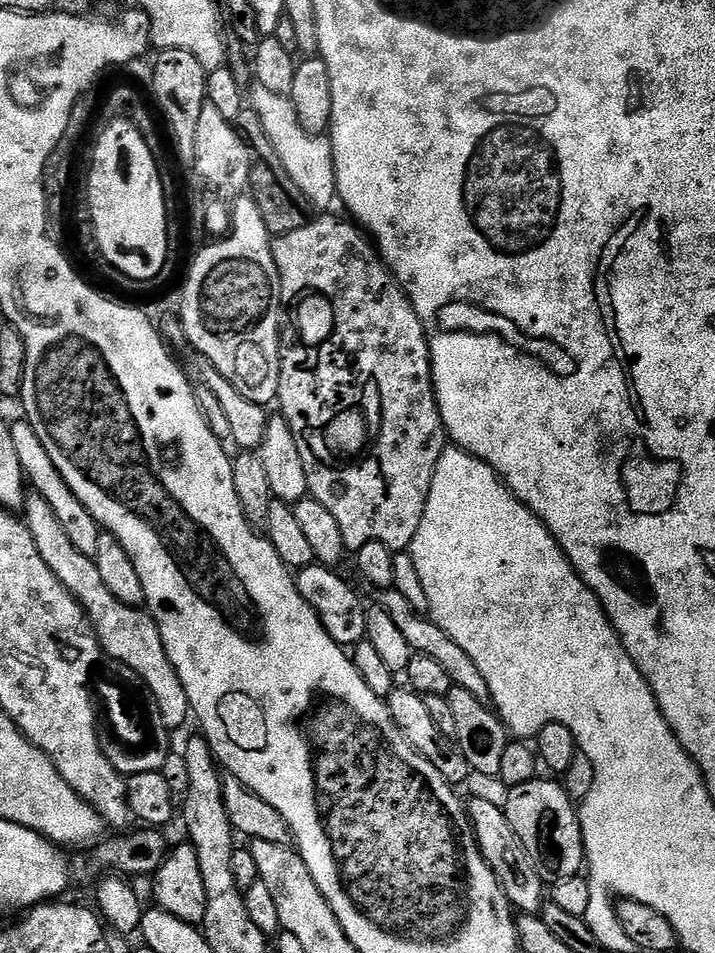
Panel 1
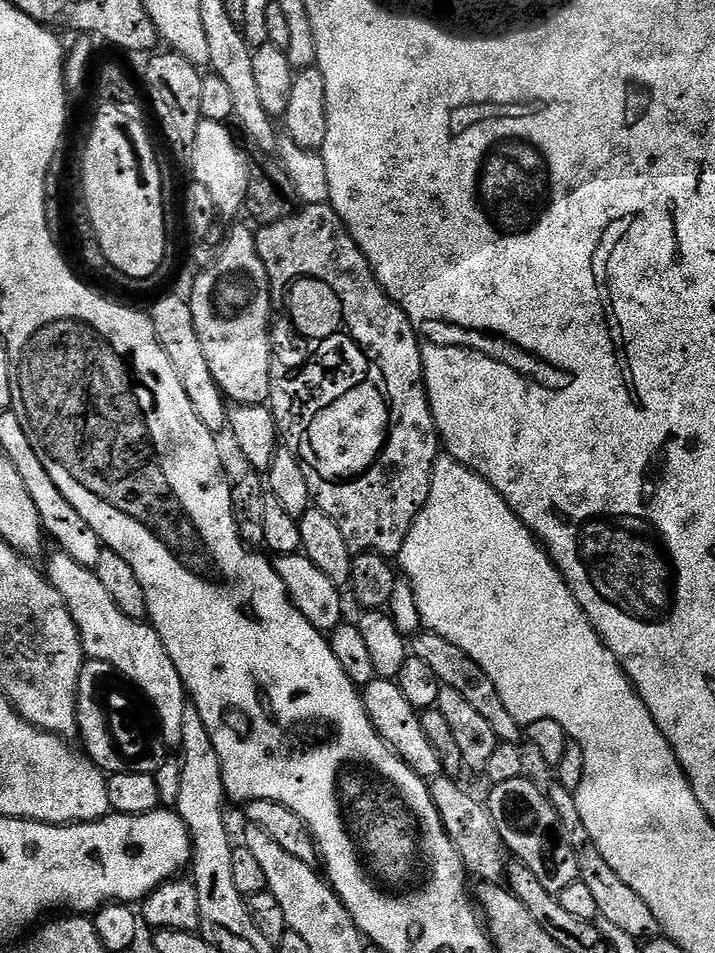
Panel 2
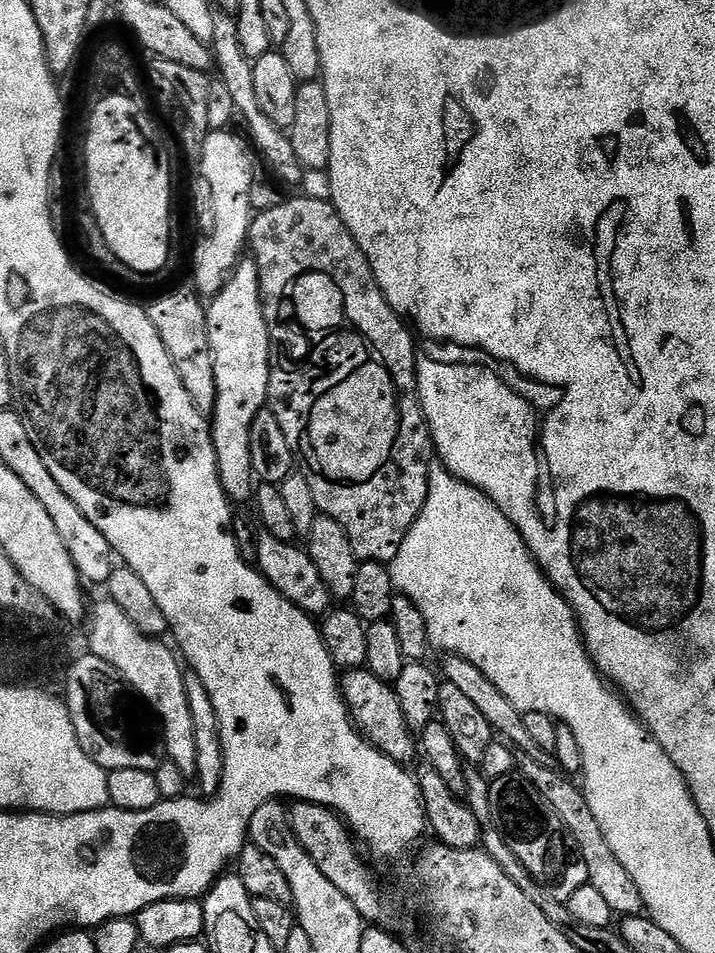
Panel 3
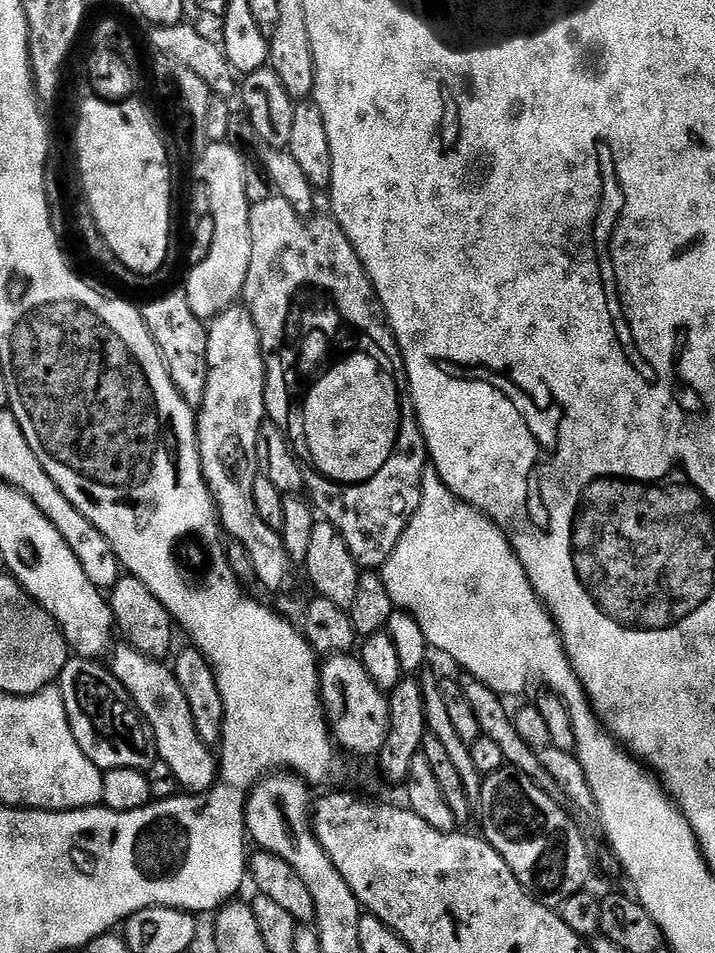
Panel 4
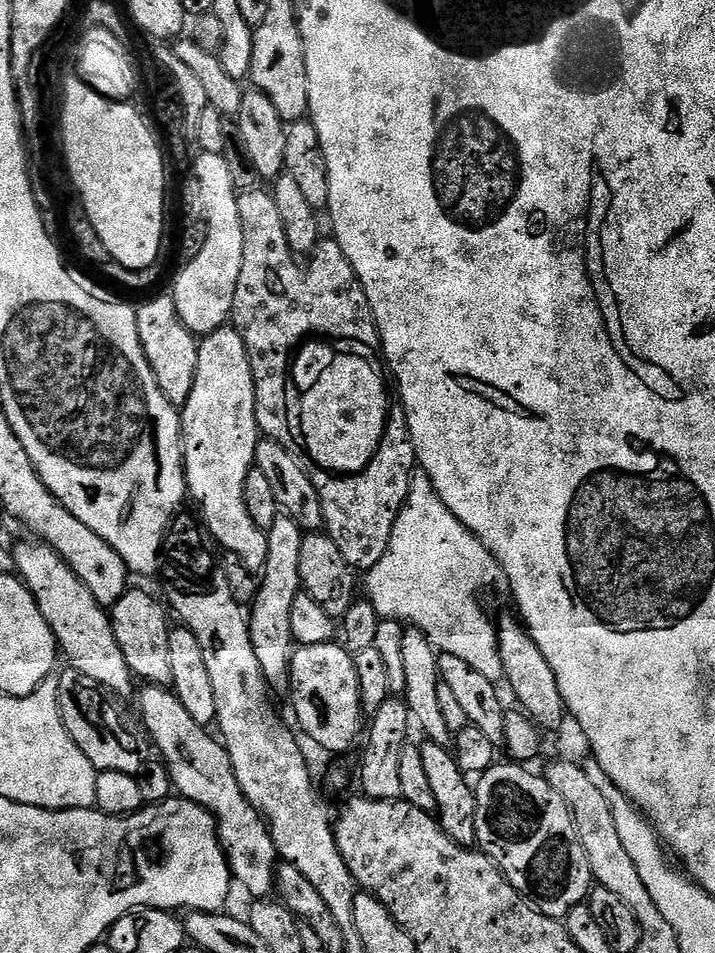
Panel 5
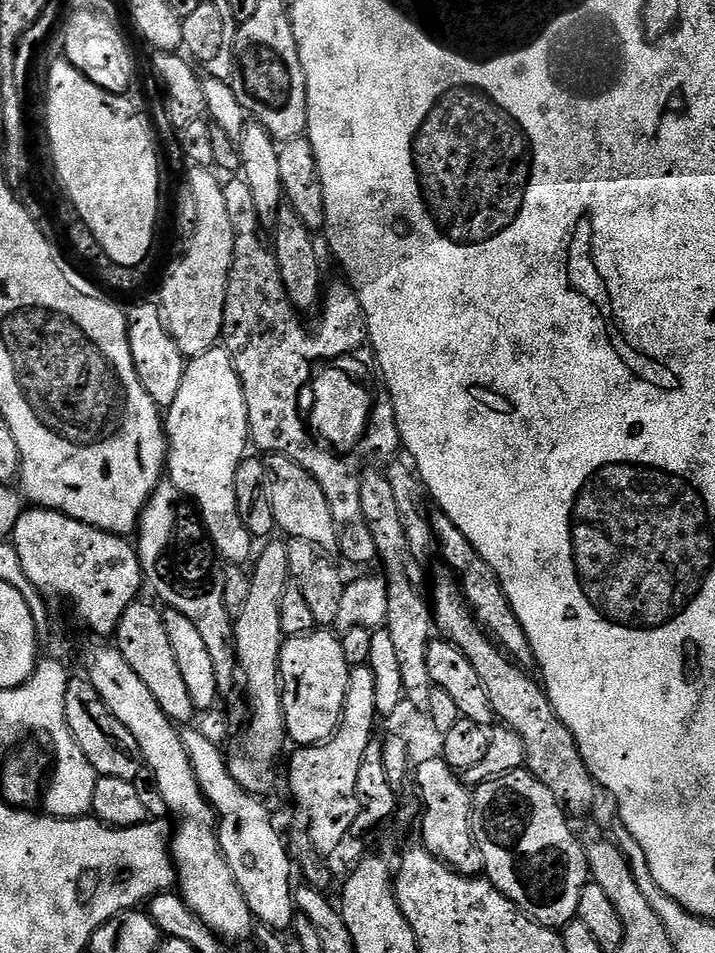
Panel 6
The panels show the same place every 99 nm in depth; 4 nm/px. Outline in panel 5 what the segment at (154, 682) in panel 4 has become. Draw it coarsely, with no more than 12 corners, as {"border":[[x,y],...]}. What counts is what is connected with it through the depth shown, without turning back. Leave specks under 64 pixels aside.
{"border":[[141,690],[177,793],[216,817],[239,887],[276,887],[276,847],[223,743],[175,692]]}

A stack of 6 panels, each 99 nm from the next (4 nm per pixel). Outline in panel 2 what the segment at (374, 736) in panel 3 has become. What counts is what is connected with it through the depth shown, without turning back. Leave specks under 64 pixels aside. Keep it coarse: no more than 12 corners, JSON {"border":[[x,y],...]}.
{"border":[[395,680],[363,685],[374,730],[429,782],[445,771]]}

